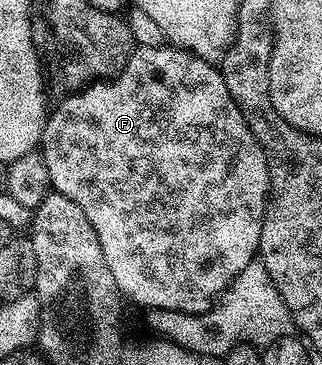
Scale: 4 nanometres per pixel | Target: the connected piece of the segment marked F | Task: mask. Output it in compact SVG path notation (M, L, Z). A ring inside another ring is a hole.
M171 44L158 48L136 46L121 74L111 80L101 80L77 89L69 98L57 104L56 111L47 115L39 149L46 160L46 170L50 172L51 189L66 196L66 200L74 200L74 204L86 212L86 220L90 220L90 228L94 228L98 244L102 244L102 256L106 256L106 264L110 264L114 284L118 284L121 294L129 303L137 302L144 306L145 311L162 308L203 314L205 310L212 309L242 268L257 257L264 210L268 206L268 161L264 149L250 132L248 121L242 116L238 104L234 104L234 96L230 96L230 88L226 88L226 80L220 75L219 69L197 54Z

